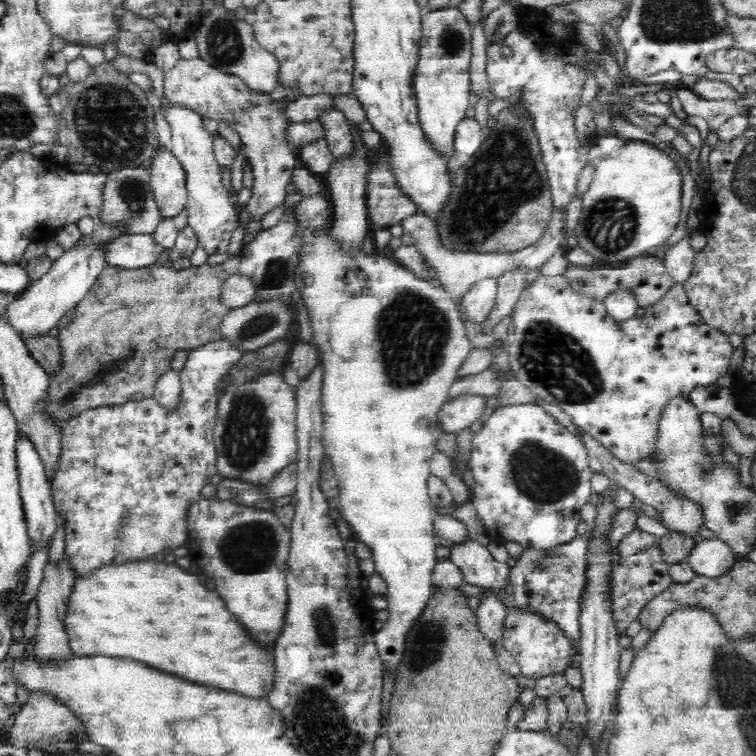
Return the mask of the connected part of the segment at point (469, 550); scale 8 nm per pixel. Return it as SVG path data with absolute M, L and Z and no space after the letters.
M470 539L451 548L449 558L460 568L466 583L505 594L506 599L514 594L512 566L498 562L486 546L477 541Z

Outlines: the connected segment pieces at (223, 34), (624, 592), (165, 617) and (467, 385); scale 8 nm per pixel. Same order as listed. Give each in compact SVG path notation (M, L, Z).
M214 6L205 17L201 18L194 35L199 56L214 68L240 78L248 90L268 95L278 84L281 69L279 60L259 45L249 19L236 19L233 11Z
M652 534L652 544L642 548L640 552L620 559L612 571L613 619L618 636L622 636L630 624L639 618L644 605L658 592L662 592L673 580L669 573L669 564L663 559L661 542Z
M121 561L120 564L102 564L88 572L76 572L72 593L64 604L61 617L64 638L68 649L74 655L98 654L132 658L164 673L184 676L198 684L212 684L242 693L244 696L267 696L273 680L272 652L260 652L258 648L246 648L248 638L244 630L232 620L232 614L222 606L222 600L208 592L194 574L182 572L178 566L163 561L136 562Z
M484 371L456 380L447 393L446 403L450 403L460 396L488 395L488 397L494 397L498 393L498 388L499 380L497 380L497 376L490 371Z

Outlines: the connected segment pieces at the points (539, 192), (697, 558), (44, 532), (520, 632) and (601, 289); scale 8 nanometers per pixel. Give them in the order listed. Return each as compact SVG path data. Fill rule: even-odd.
M518 95L513 103L500 110L500 114L496 116L496 125L489 130L482 146L463 163L457 174L452 175L448 196L434 219L436 239L440 247L460 253L507 255L532 246L540 238L553 202L535 125L526 97Z
M713 537L697 542L687 561L697 575L718 577L728 572L736 560L728 545Z
M22 432L16 436L15 454L17 457L17 473L19 474L20 494L23 500L25 515L28 521L29 538L39 540L40 547L45 545L56 529L56 508L51 497L50 487L46 475L44 475L44 468L42 462L39 460L40 456L36 451L34 443Z
M513 602L506 606L501 633L503 646L519 664L521 673L528 678L563 674L567 668L573 666L576 662L575 656L579 654L575 637L567 634L567 629L563 628L559 621L544 616L543 612L515 606Z
M654 255L630 259L628 262L624 262L620 265L598 265L591 271L584 271L582 268L570 264L565 275L571 280L571 284L574 284L576 289L586 289L588 293L591 293L591 296L599 297L600 300L603 300L608 292L612 292L612 290L618 288L618 286L622 288L631 288L635 290L638 304L642 308L647 308L656 304L671 290L675 283L665 269L663 260L658 259Z

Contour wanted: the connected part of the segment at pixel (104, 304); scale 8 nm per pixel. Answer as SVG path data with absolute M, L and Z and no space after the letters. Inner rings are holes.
M204 263L201 266L190 266L189 268L177 271L173 268L153 264L134 270L110 266L106 266L102 269L102 272L100 272L96 280L94 280L93 285L89 288L88 292L86 292L86 296L84 296L72 310L69 310L60 324L58 324L59 335L57 336L57 340L60 341L62 349L64 349L66 362L64 362L62 372L59 372L57 374L58 376L52 376L52 397L54 397L54 400L51 406L51 412L55 412L57 416L62 416L62 420L60 421L62 431L68 424L67 420L76 416L79 412L84 412L84 409L121 405L131 400L151 400L155 390L155 383L158 381L160 374L164 374L166 370L170 369L171 359L177 351L190 352L204 344L214 341L220 321L222 321L224 317L224 312L227 311L226 307L218 303L218 292L220 292L220 284L222 284L223 280L223 263L216 264L216 266L208 266L208 263Z

